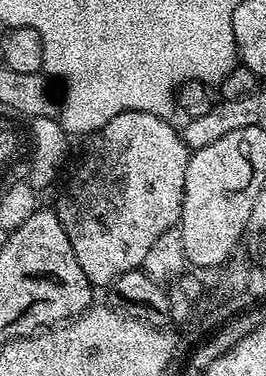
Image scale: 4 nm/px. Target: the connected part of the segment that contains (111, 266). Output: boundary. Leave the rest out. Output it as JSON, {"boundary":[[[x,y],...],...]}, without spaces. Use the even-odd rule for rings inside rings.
{"boundary":[[[122,111],[122,115],[114,115],[106,127],[91,134],[87,141],[88,146],[76,170],[69,175],[64,190],[57,195],[54,208],[82,271],[86,271],[86,279],[93,286],[108,287],[118,275],[143,266],[146,251],[150,251],[151,244],[162,231],[179,226],[190,150],[177,126],[175,129],[168,119],[150,115],[148,111]]]}

